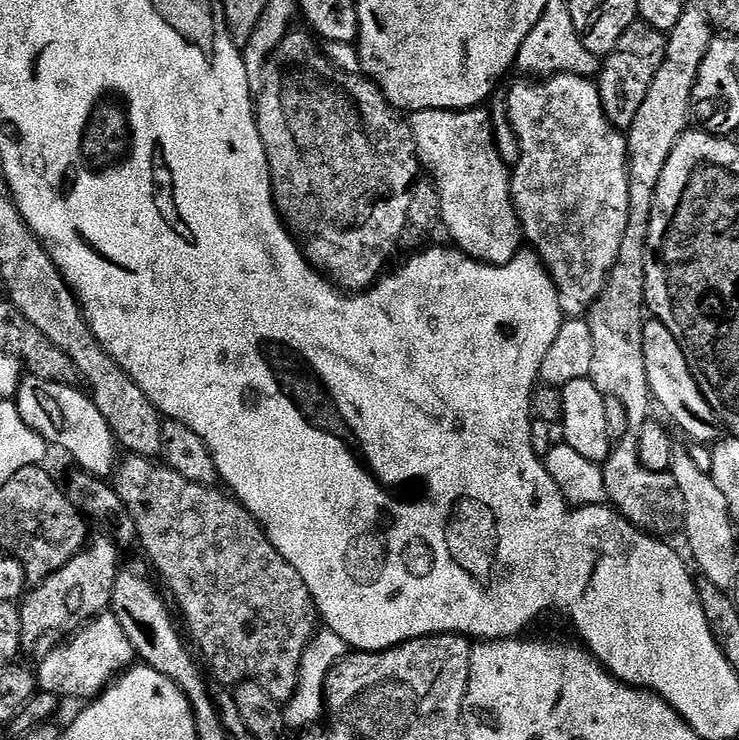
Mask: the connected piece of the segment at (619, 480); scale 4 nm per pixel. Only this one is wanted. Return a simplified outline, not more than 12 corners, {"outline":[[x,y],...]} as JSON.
{"outline":[[630,431],[603,465],[611,507],[635,528],[672,538],[686,498],[640,456]]}

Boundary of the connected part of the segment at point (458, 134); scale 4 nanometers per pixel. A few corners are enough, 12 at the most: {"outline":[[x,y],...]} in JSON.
{"outline":[[487,107],[410,116],[461,252],[522,251]]}

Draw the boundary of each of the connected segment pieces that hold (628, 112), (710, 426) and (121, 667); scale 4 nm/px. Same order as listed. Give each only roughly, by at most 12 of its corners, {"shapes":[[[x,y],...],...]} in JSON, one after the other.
{"shapes":[[[637,22],[603,57],[598,87],[615,128],[632,127],[668,38]],[[644,321],[653,401],[711,446],[720,417],[702,394],[678,338]],[[111,614],[55,645],[36,670],[43,692],[95,699],[137,663]]]}

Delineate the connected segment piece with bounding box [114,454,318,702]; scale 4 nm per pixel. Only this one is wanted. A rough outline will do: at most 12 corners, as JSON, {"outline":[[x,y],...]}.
{"outline":[[125,455],[116,493],[224,686],[288,702],[318,632],[240,501]]}

